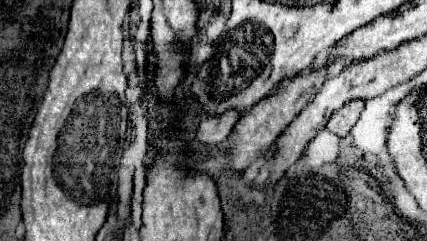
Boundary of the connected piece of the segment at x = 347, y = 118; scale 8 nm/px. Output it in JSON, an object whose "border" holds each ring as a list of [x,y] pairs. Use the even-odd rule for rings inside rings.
{"border":[[[352,100],[348,102],[348,106],[342,106],[340,110],[336,110],[336,114],[332,114],[332,118],[328,120],[326,128],[338,136],[346,136],[350,134],[352,126],[358,122],[360,112],[364,108],[364,100]]]}

